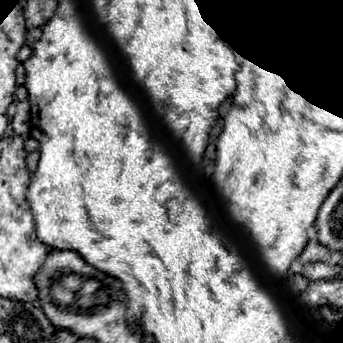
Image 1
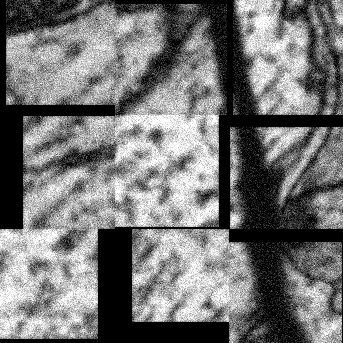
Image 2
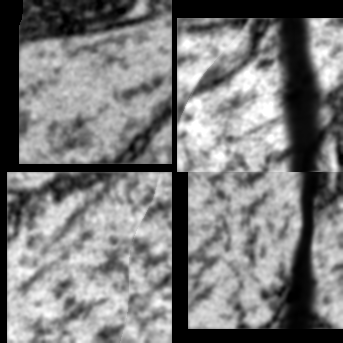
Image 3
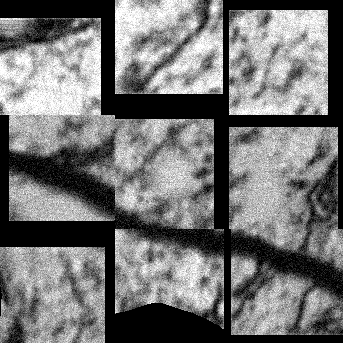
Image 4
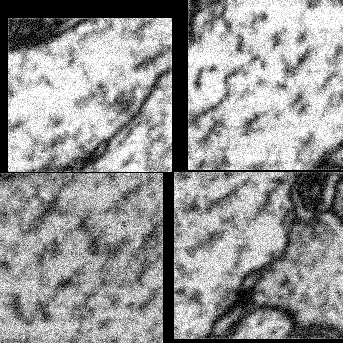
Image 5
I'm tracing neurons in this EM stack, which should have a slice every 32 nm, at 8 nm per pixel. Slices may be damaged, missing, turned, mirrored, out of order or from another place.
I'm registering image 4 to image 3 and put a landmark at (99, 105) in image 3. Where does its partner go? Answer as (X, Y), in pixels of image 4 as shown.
(68, 114)

